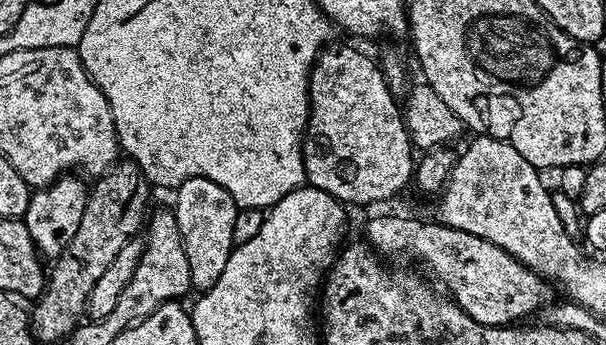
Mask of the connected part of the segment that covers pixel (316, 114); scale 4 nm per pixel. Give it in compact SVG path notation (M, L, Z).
M326 47L317 56L317 61L313 64L313 69L309 71L309 121L305 127L305 179L310 185L327 194L331 194L335 199L340 200L346 206L352 204L377 204L380 200L389 200L396 192L401 192L405 188L405 183L412 181L415 176L415 149L413 142L409 138L409 132L405 128L405 117L399 107L398 97L391 94L387 82L381 73L381 65L376 59L373 60L365 52L360 52L357 48L332 48Z

